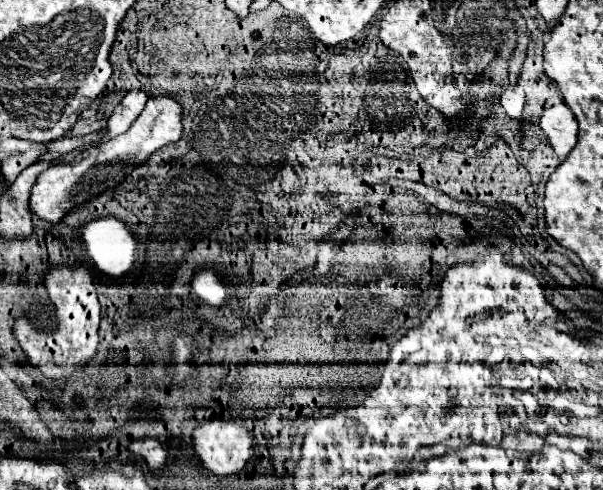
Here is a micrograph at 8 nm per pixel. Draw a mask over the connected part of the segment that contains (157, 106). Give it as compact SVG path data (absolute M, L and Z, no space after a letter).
M166 95L150 97L144 111L140 113L140 117L132 123L132 127L124 135L80 153L70 163L60 163L48 171L42 171L30 191L32 211L38 217L56 223L76 203L82 203L88 197L92 197L100 191L106 191L108 187L114 187L130 173L132 167L144 163L156 149L180 139L180 133L182 133L180 115L182 115L182 107L176 101L172 101L170 97L166 97Z

